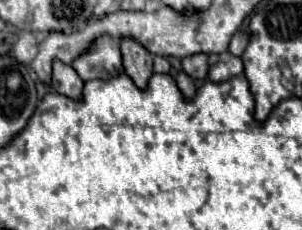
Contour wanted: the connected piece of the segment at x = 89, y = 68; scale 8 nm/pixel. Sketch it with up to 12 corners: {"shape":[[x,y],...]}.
{"shape":[[99,37],[71,65],[83,81],[123,73],[119,41]]}

